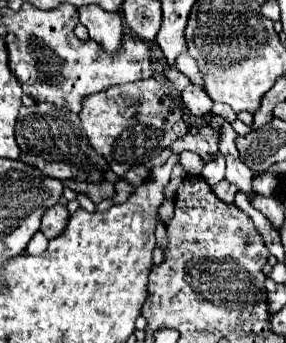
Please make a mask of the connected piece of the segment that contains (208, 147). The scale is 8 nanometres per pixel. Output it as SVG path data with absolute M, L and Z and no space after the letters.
M202 127L200 135L184 135L184 139L178 139L176 143L172 143L172 151L174 153L182 153L182 151L192 151L198 153L200 157L208 157L218 153L218 143L220 143L220 133L214 131L212 127Z

